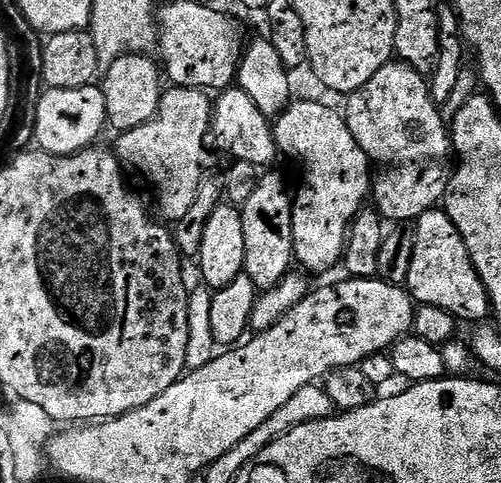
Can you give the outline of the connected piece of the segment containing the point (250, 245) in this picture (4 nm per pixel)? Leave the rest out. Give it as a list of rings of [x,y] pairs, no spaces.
[[[265,172],[259,178],[252,195],[242,206],[242,227],[246,235],[244,273],[255,283],[257,290],[267,291],[288,276],[294,265],[294,227],[292,226],[293,190],[280,173]]]

